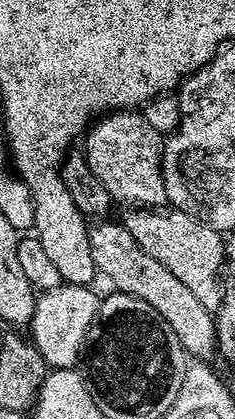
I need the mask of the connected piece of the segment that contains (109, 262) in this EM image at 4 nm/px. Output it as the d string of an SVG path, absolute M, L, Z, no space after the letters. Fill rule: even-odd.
M103 220L90 229L95 270L103 273L117 292L144 299L144 303L148 303L148 307L152 307L152 311L159 313L164 323L176 331L176 339L180 339L183 349L191 358L210 359L206 357L216 353L218 344L215 314L206 309L204 303L200 303L200 299L196 299L196 295L192 295L192 291L188 291L188 287L184 287L184 283L180 283L172 271L168 271L168 267L156 263L156 259L152 259L152 255L148 255L148 251L144 251L144 247L140 247L132 235L128 235L125 224L118 222L117 225L110 220Z

